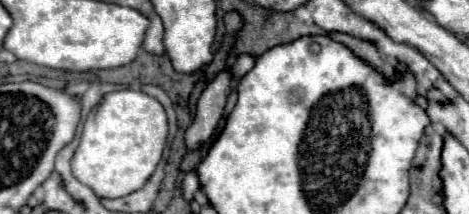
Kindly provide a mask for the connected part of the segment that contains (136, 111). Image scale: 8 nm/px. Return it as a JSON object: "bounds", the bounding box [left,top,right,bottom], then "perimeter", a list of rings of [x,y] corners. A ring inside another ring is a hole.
{"bounds":[71,90,167,198],"perimeter":[[[117,90],[105,94],[85,120],[71,168],[75,178],[95,190],[99,198],[121,198],[143,188],[161,160],[165,142],[167,114],[163,106],[141,90]]]}

